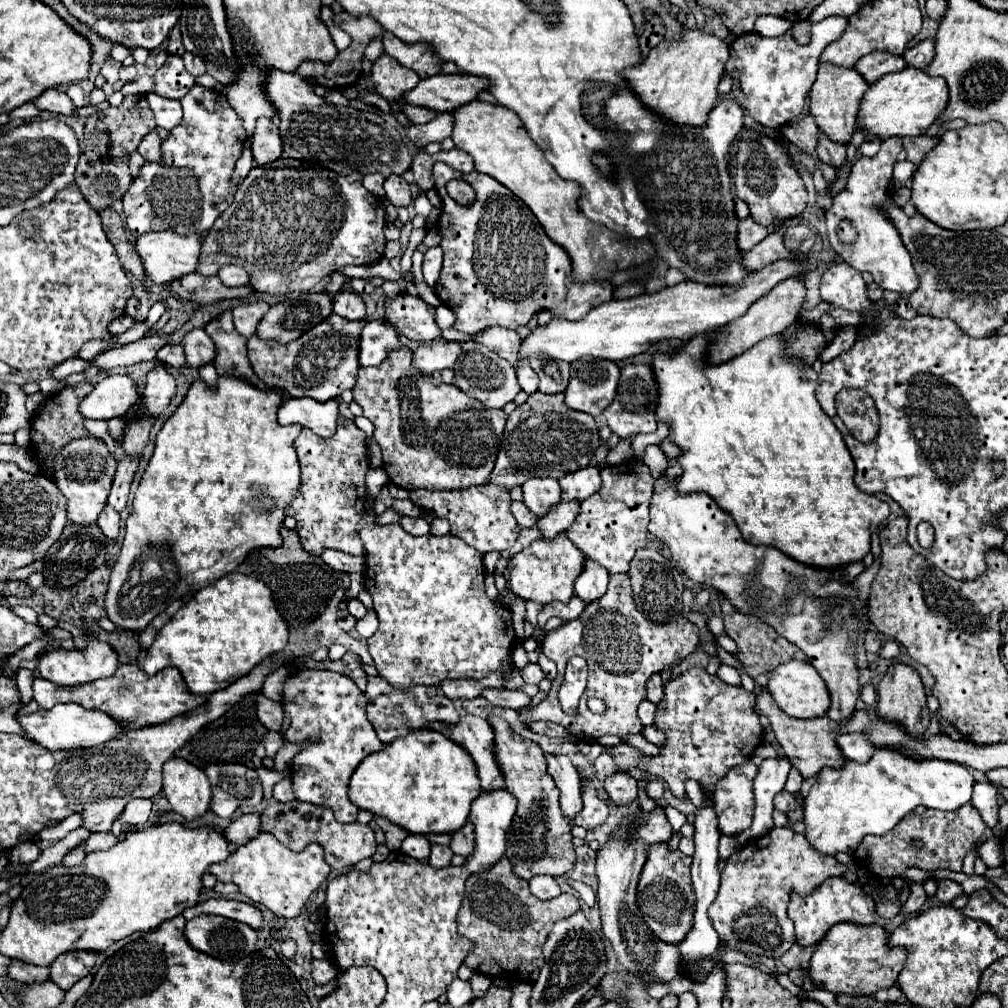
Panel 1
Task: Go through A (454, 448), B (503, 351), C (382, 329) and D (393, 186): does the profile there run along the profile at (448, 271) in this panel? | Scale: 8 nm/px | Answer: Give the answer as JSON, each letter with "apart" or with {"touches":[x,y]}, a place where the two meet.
{"A":"apart","B":{"touches":[496,326]},"C":"apart","D":"apart"}

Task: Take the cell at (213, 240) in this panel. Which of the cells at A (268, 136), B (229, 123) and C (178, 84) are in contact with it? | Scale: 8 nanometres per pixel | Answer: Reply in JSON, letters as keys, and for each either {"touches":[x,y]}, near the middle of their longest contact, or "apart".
{"A":{"touches":[268,163]},"B":{"touches":[223,212]},"C":"apart"}

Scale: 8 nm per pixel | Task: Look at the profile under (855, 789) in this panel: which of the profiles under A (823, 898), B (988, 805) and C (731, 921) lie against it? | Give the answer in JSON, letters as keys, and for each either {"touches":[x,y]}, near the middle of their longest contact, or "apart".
{"A":"apart","B":{"touches":[972,792]},"C":{"touches":[814,849]}}

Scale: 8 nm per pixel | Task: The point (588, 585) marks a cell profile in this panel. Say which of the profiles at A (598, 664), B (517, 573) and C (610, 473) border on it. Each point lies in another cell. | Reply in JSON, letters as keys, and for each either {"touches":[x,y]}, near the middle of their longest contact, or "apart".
{"A":{"touches":[603,594]},"B":{"touches":[577,577]},"C":{"touches":[600,564]}}

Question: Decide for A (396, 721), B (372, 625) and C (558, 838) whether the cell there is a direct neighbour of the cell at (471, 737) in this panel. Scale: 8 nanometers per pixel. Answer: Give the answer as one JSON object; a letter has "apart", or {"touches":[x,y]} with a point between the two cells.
{"A":{"touches":[445,723]},"B":"apart","C":{"touches":[495,752]}}

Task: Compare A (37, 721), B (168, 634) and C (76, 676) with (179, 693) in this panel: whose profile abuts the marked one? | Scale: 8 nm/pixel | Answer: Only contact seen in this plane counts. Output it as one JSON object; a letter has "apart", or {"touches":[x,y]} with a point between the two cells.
{"A":{"touches":[88,708]},"B":{"touches":[180,674]},"C":{"touches":[76,685]}}

